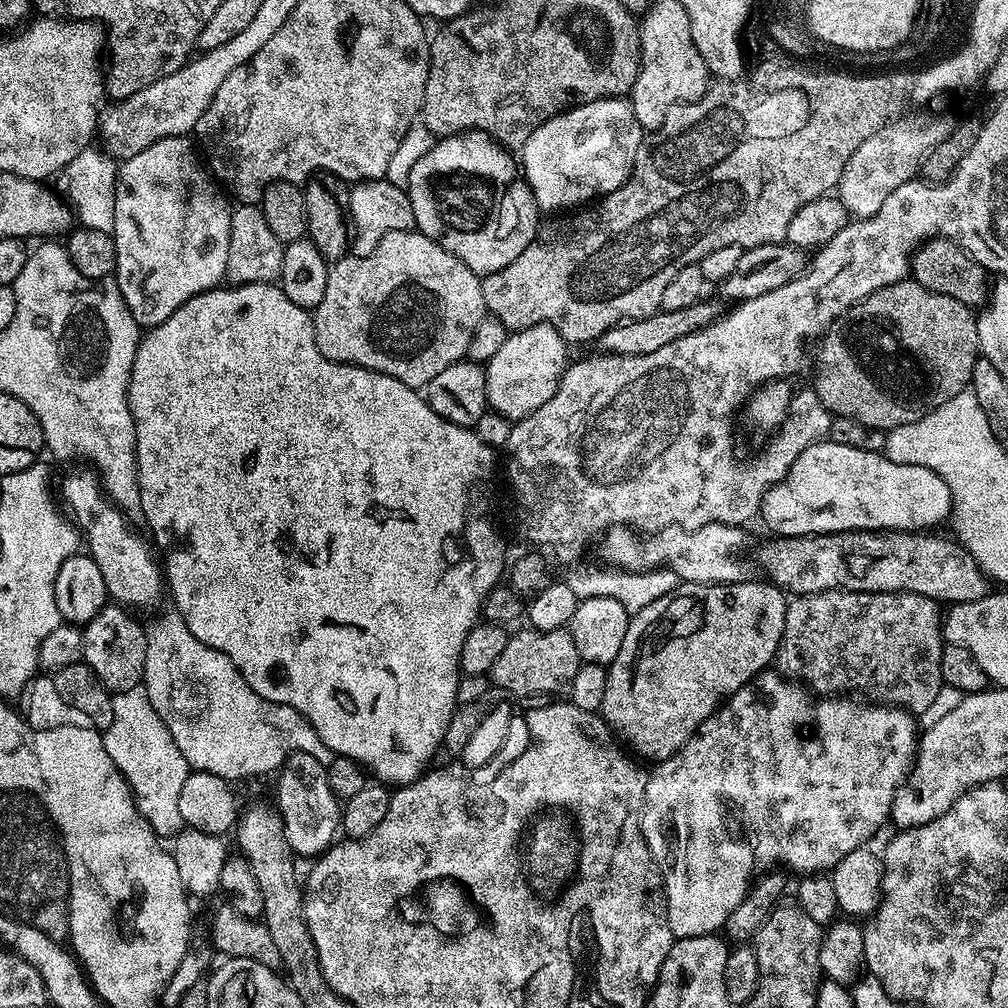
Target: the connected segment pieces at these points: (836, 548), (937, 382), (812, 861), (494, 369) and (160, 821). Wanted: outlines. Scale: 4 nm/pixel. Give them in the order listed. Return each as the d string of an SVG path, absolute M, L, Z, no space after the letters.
M831 532L825 536L776 536L768 538L764 544L764 564L768 567L771 579L777 588L784 589L785 593L805 596L811 592L831 592L839 590L841 592L909 592L910 594L922 594L926 598L939 602L944 606L961 604L962 602L974 602L978 598L987 596L990 591L990 581L980 568L980 563L969 554L955 539L947 540L940 534L929 534L922 532Z
M911 278L894 282L874 294L870 294L864 300L858 301L851 310L840 315L840 319L835 320L823 336L819 337L819 344L820 349L816 352L816 381L814 381L814 387L824 409L832 413L833 416L854 418L854 422L862 422L866 426L874 426L885 430L906 426L910 422L918 422L918 418L926 418L926 414L930 414L938 406L942 406L942 402L950 402L950 398L954 398L960 392L965 391L972 383L974 362L978 359L980 351L978 326L976 325L976 316L973 309L954 298L946 298L946 294L926 290L926 286L922 286L918 281Z
M765 670L756 677L755 688L756 692L748 692L752 690L747 687L739 688L734 695L729 696L716 709L713 716L706 718L706 722L702 722L700 729L685 742L681 752L676 752L669 760L659 761L653 767L656 769L653 772L649 771L646 776L644 810L640 814L640 832L660 867L670 930L676 938L694 938L719 933L728 921L741 911L744 896L753 879L752 867L756 864L756 852L761 852L772 860L781 860L785 864L783 867L789 873L792 871L800 872L799 874L824 874L834 869L836 864L842 862L851 851L865 847L869 843L868 839L884 823L886 825L889 823L896 792L912 773L912 765L916 762L918 720L913 713L906 712L903 708L893 708L886 704L865 702L860 698L845 698L843 695L833 694L827 698L817 699L816 709L813 710L812 716L808 716L810 692L797 681L789 680L775 670Z
M535 324L530 328L513 331L506 342L502 342L498 354L486 361L487 407L493 413L515 422L538 410L542 402L550 402L569 363L568 348L569 345L556 328L548 324Z
M143 686L115 693L112 705L114 722L102 732L106 754L110 754L114 766L124 775L142 818L150 822L157 836L174 838L186 827L182 810L178 810L178 798L190 771L186 758L182 758L182 750L178 750L174 738L170 738L170 730L158 718L158 710L150 706Z

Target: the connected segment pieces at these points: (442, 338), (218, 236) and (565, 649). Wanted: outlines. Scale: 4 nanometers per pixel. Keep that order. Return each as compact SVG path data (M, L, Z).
M418 230L386 234L370 254L349 254L329 267L326 294L314 309L316 349L328 360L369 368L423 389L446 366L465 359L474 326L486 315L480 282L477 273Z
M185 136L159 139L153 146L148 146L146 150L142 150L142 153L123 161L117 169L117 176L113 183L114 231L110 234L115 242L116 271L114 279L124 299L124 304L128 307L128 312L144 330L156 328L162 322L166 322L166 318L170 318L170 314L174 314L174 310L178 310L190 298L203 292L209 292L211 288L221 287L227 274L232 208L227 197L218 189L217 183L208 170L203 168L195 145L193 143L191 145L190 142L191 139Z
M531 626L525 629L525 632L513 631L509 635L506 650L498 654L498 662L494 662L492 667L491 683L512 696L521 696L524 700L563 697L570 690L574 674L578 674L582 663L578 646L574 646L574 638L567 628L549 632L538 632Z

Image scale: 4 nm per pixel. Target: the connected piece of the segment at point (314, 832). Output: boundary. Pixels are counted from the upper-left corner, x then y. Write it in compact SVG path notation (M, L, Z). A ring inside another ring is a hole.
M301 752L284 763L276 778L274 804L284 823L286 842L290 842L292 851L297 857L319 857L337 843L338 833L341 831L342 804L334 794L334 790L330 788L326 765L318 762L318 758Z

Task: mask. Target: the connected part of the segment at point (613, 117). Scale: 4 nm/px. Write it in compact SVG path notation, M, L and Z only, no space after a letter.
M604 97L552 116L527 139L520 150L522 176L541 210L570 210L612 193L631 176L634 158L644 139L644 129L634 116L631 103L621 97Z

